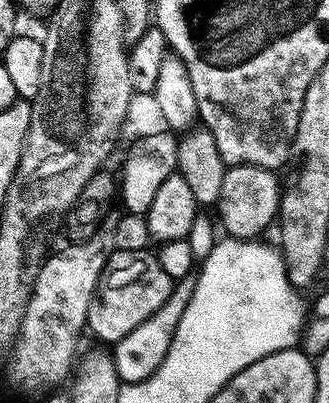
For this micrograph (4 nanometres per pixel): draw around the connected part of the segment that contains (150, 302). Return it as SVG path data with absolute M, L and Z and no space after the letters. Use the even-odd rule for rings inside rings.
M115 249L114 254L106 261L102 278L94 302L88 307L86 324L89 332L94 332L102 341L118 342L130 331L135 331L140 323L160 310L173 290L175 278L164 271L153 252L142 250Z

